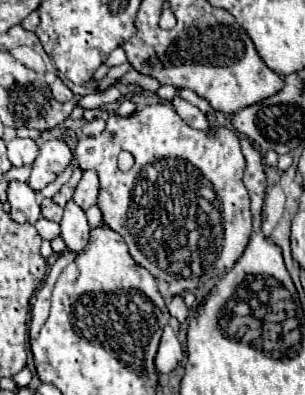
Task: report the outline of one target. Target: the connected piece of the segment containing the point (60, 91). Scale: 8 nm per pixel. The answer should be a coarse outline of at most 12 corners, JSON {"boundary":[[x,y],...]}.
{"boundary":[[60,78],[50,84],[52,96],[58,102],[72,100],[70,88]]}

